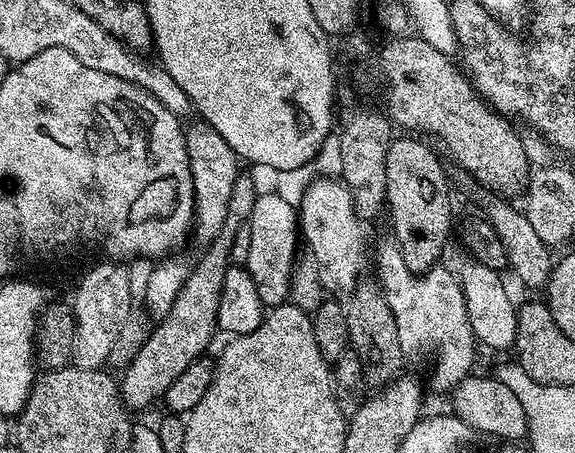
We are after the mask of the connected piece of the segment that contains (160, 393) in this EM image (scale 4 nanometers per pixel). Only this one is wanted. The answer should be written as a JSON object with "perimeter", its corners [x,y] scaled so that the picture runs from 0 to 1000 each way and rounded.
{"perimeter":[[[417,380],[403,411],[402,444],[397,446],[395,479],[390,481],[390,499],[383,499],[383,517],[357,541],[351,567],[336,581],[313,649],[306,649],[299,684],[292,684],[292,693],[273,709],[275,720],[242,764],[219,823],[209,830],[212,885],[221,903],[254,901],[266,883],[280,885],[292,852],[299,852],[299,843],[306,843],[306,834],[313,834],[313,826],[334,808],[334,799],[353,792],[357,777],[351,775],[370,755],[379,733],[383,649],[390,640],[390,605],[403,587],[403,534],[417,499],[430,492],[450,426],[440,393],[428,380]]]}

